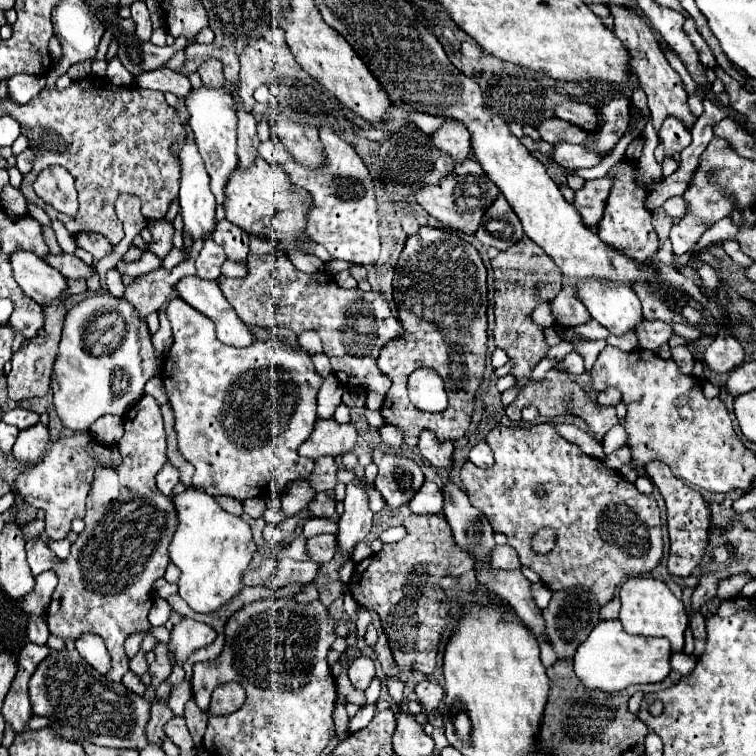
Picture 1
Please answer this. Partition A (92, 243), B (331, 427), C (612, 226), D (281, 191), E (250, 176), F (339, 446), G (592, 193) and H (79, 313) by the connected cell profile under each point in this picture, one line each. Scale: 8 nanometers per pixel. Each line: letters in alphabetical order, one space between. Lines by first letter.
A
B F
C
D E
G
H

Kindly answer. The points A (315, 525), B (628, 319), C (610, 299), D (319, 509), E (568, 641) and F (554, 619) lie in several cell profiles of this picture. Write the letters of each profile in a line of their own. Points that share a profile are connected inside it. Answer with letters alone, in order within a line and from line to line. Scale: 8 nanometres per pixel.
A
B C
D
E F

